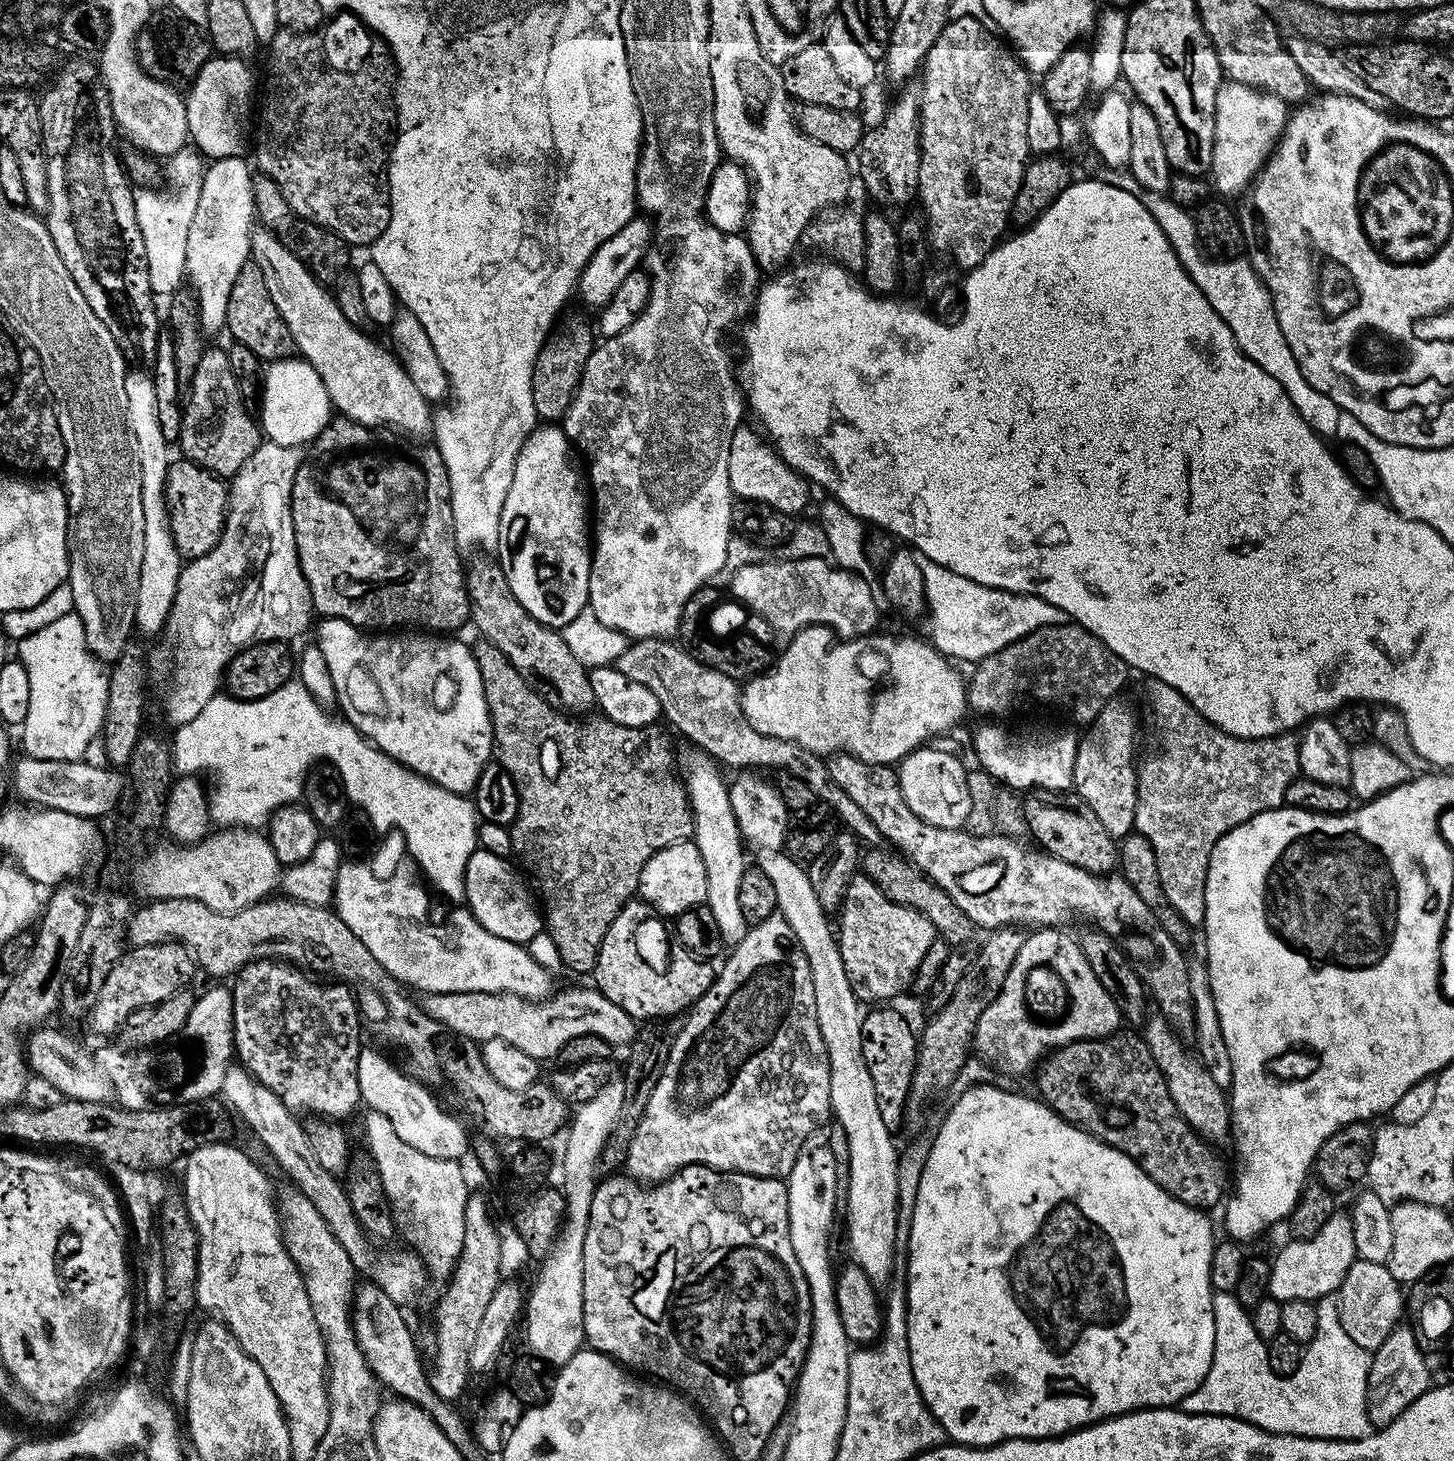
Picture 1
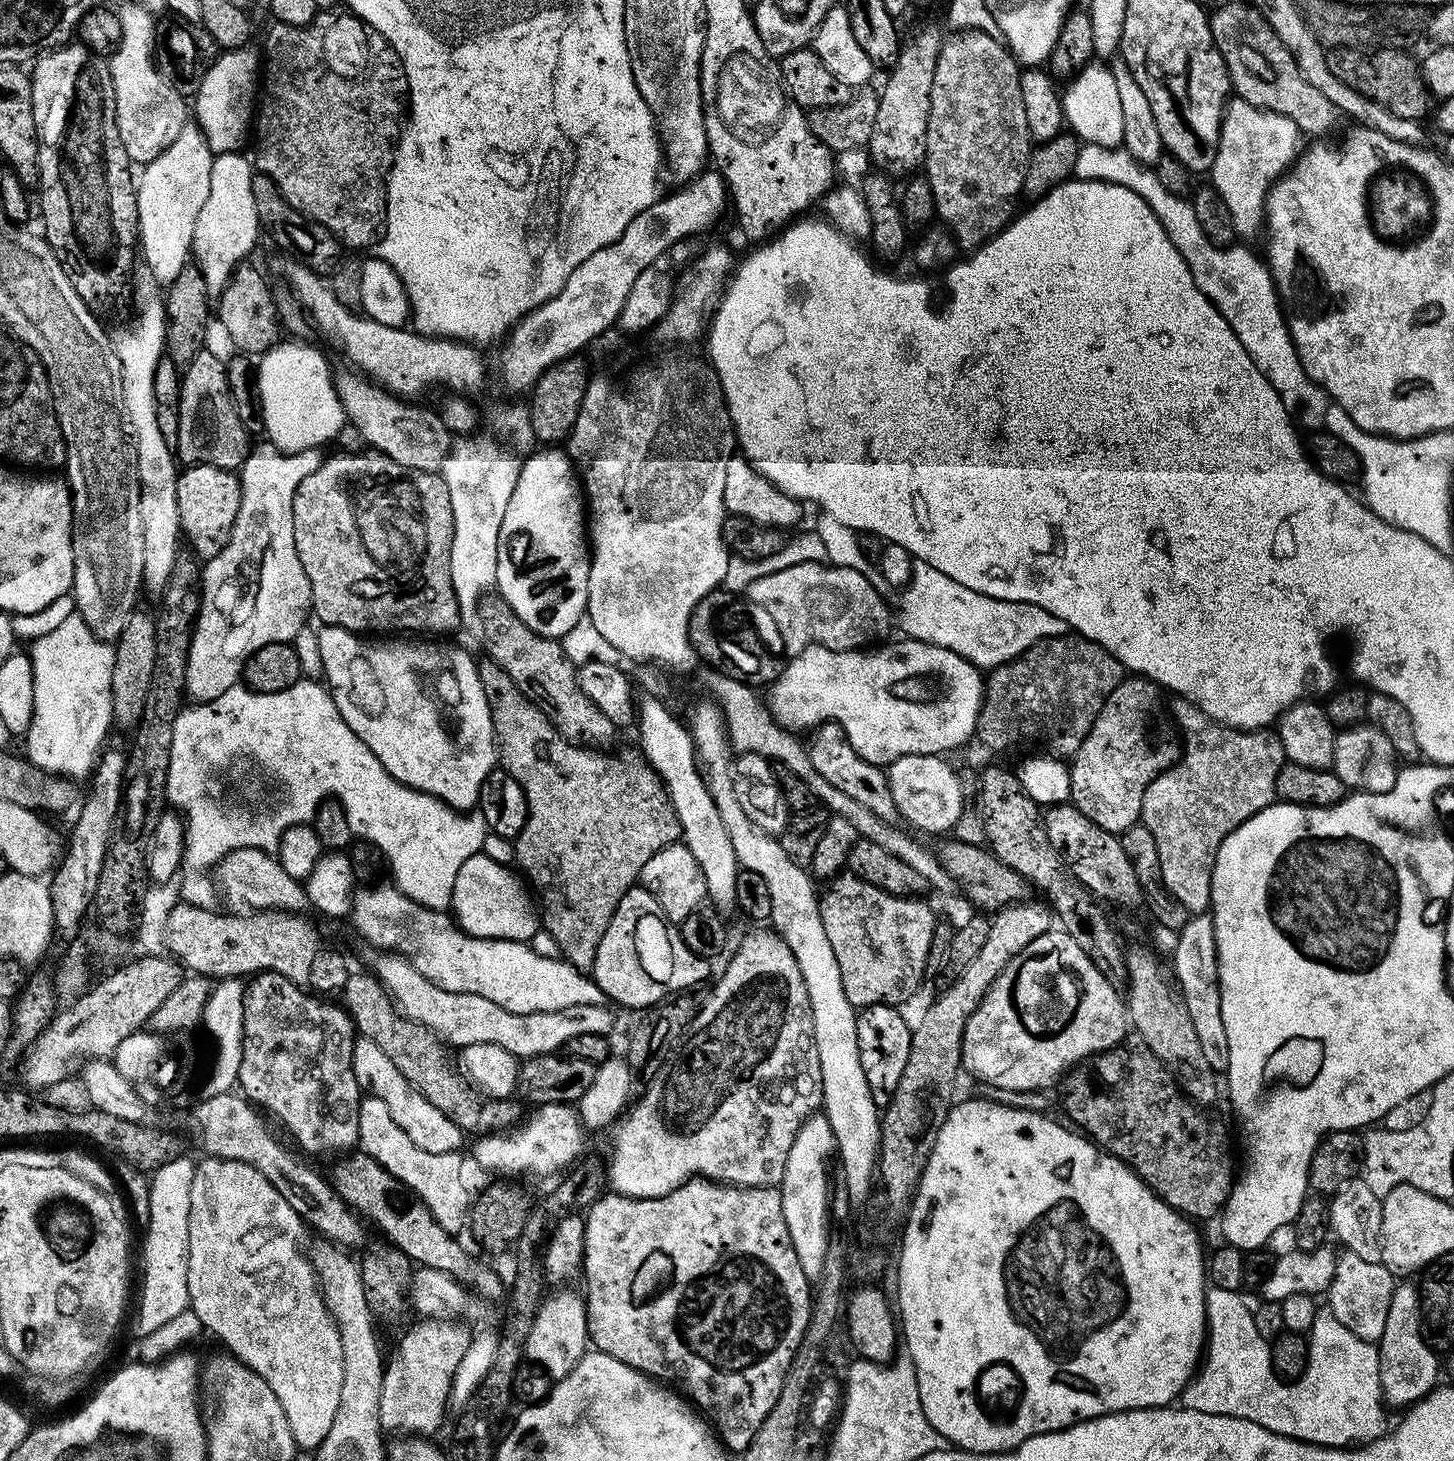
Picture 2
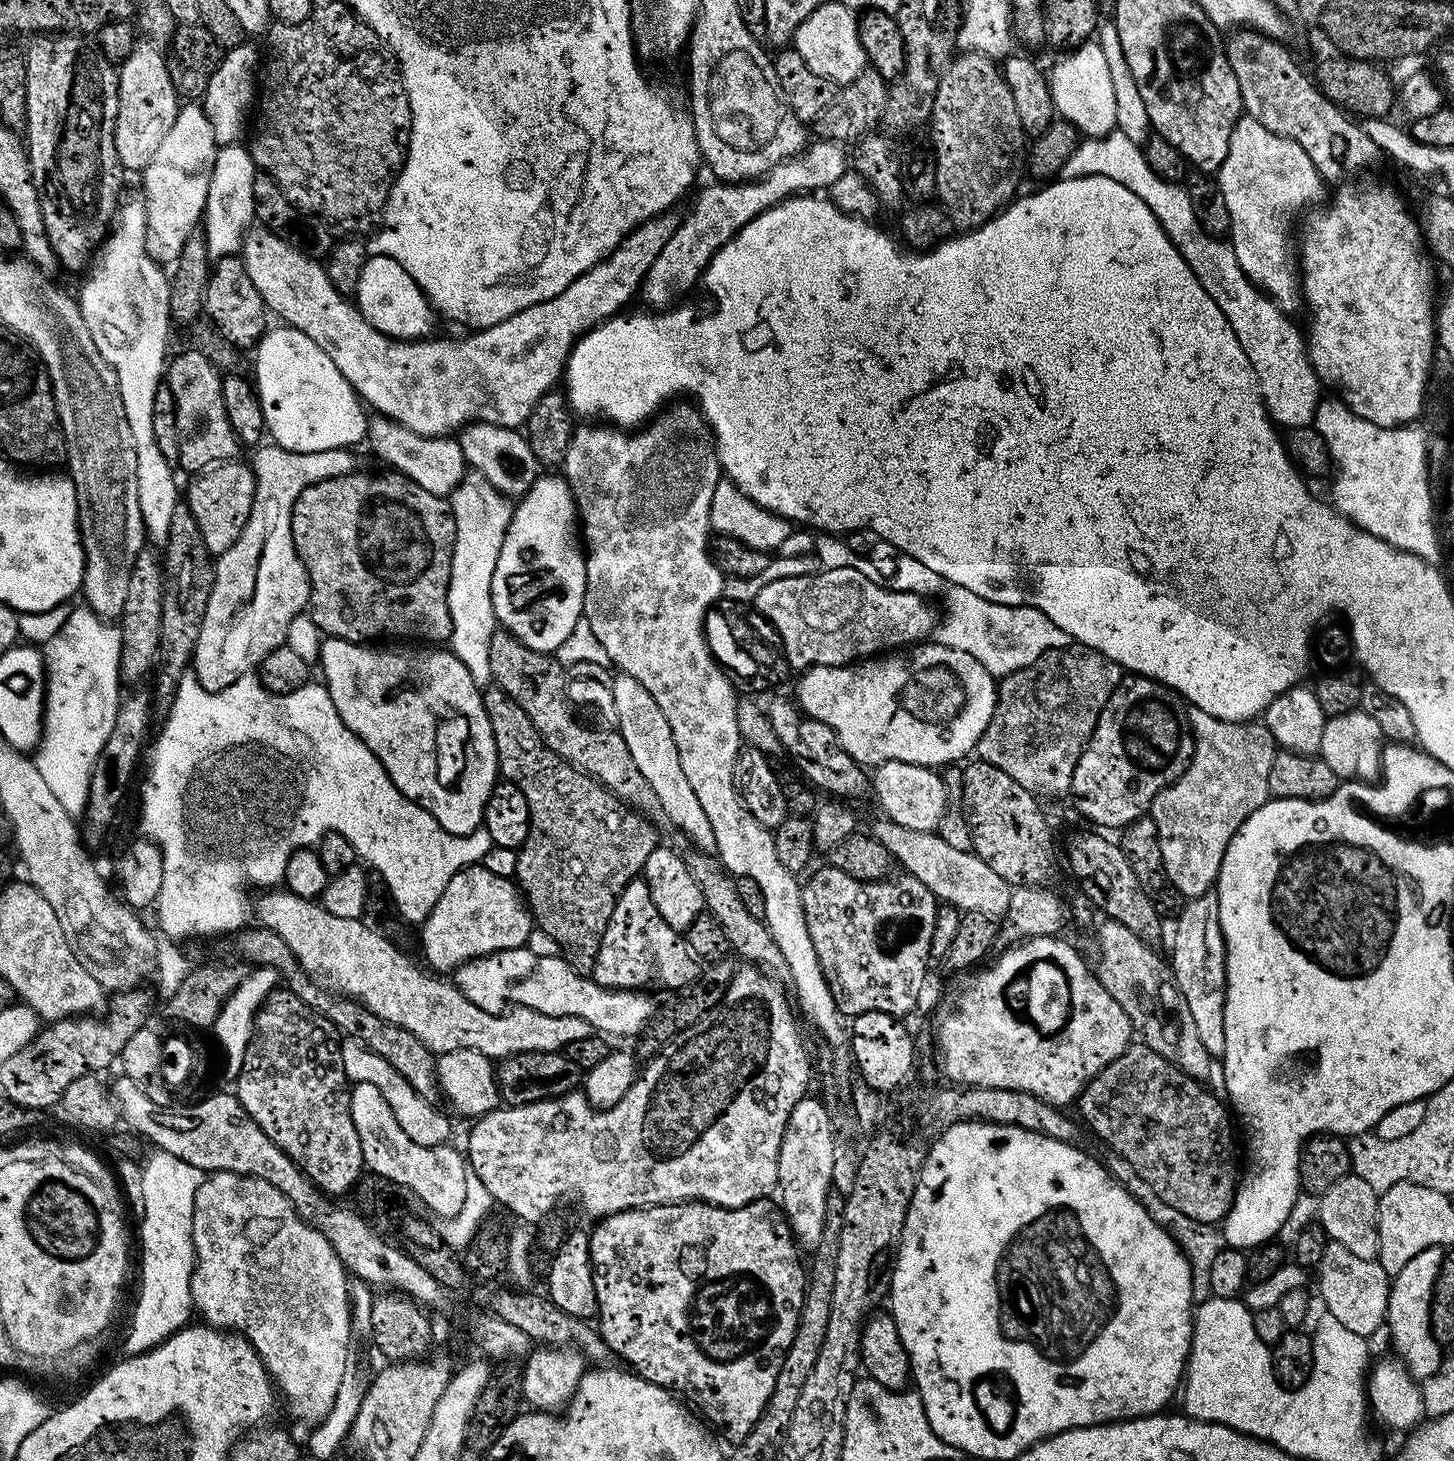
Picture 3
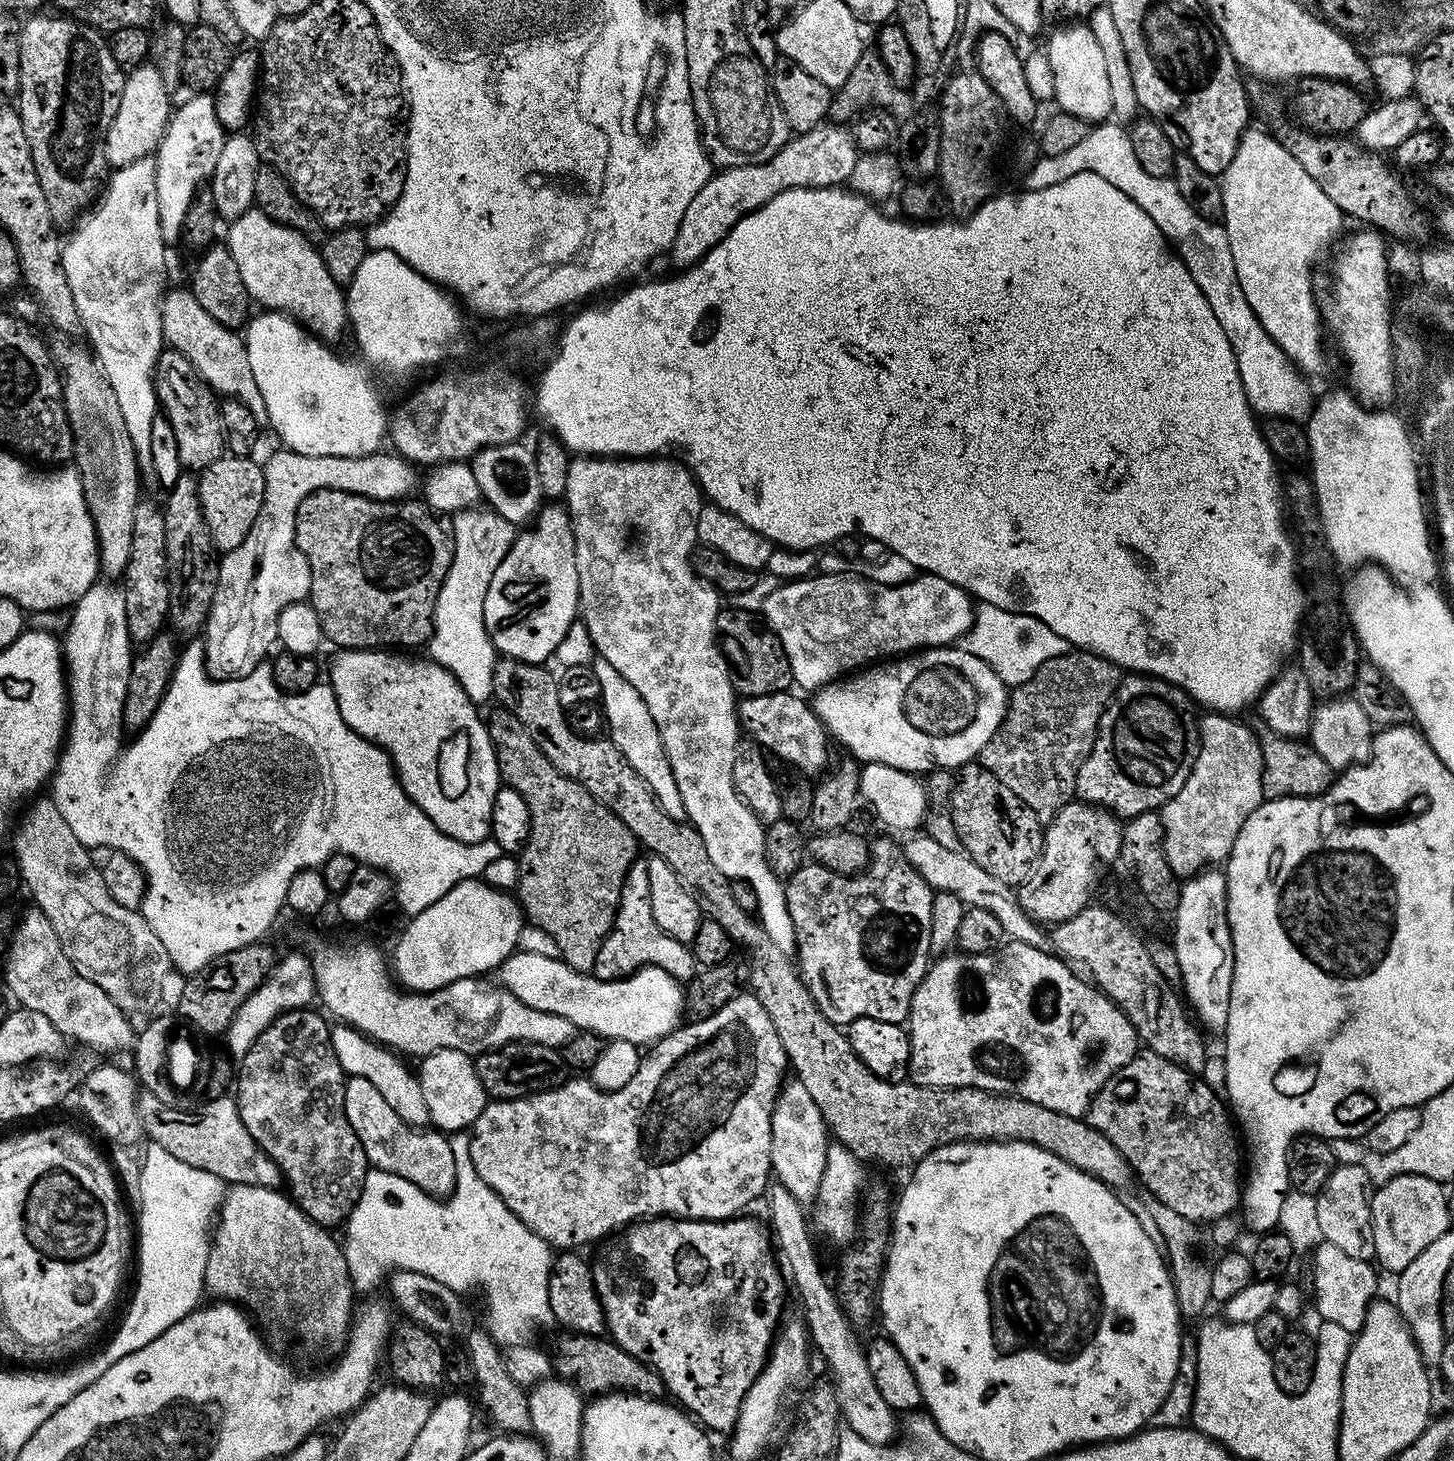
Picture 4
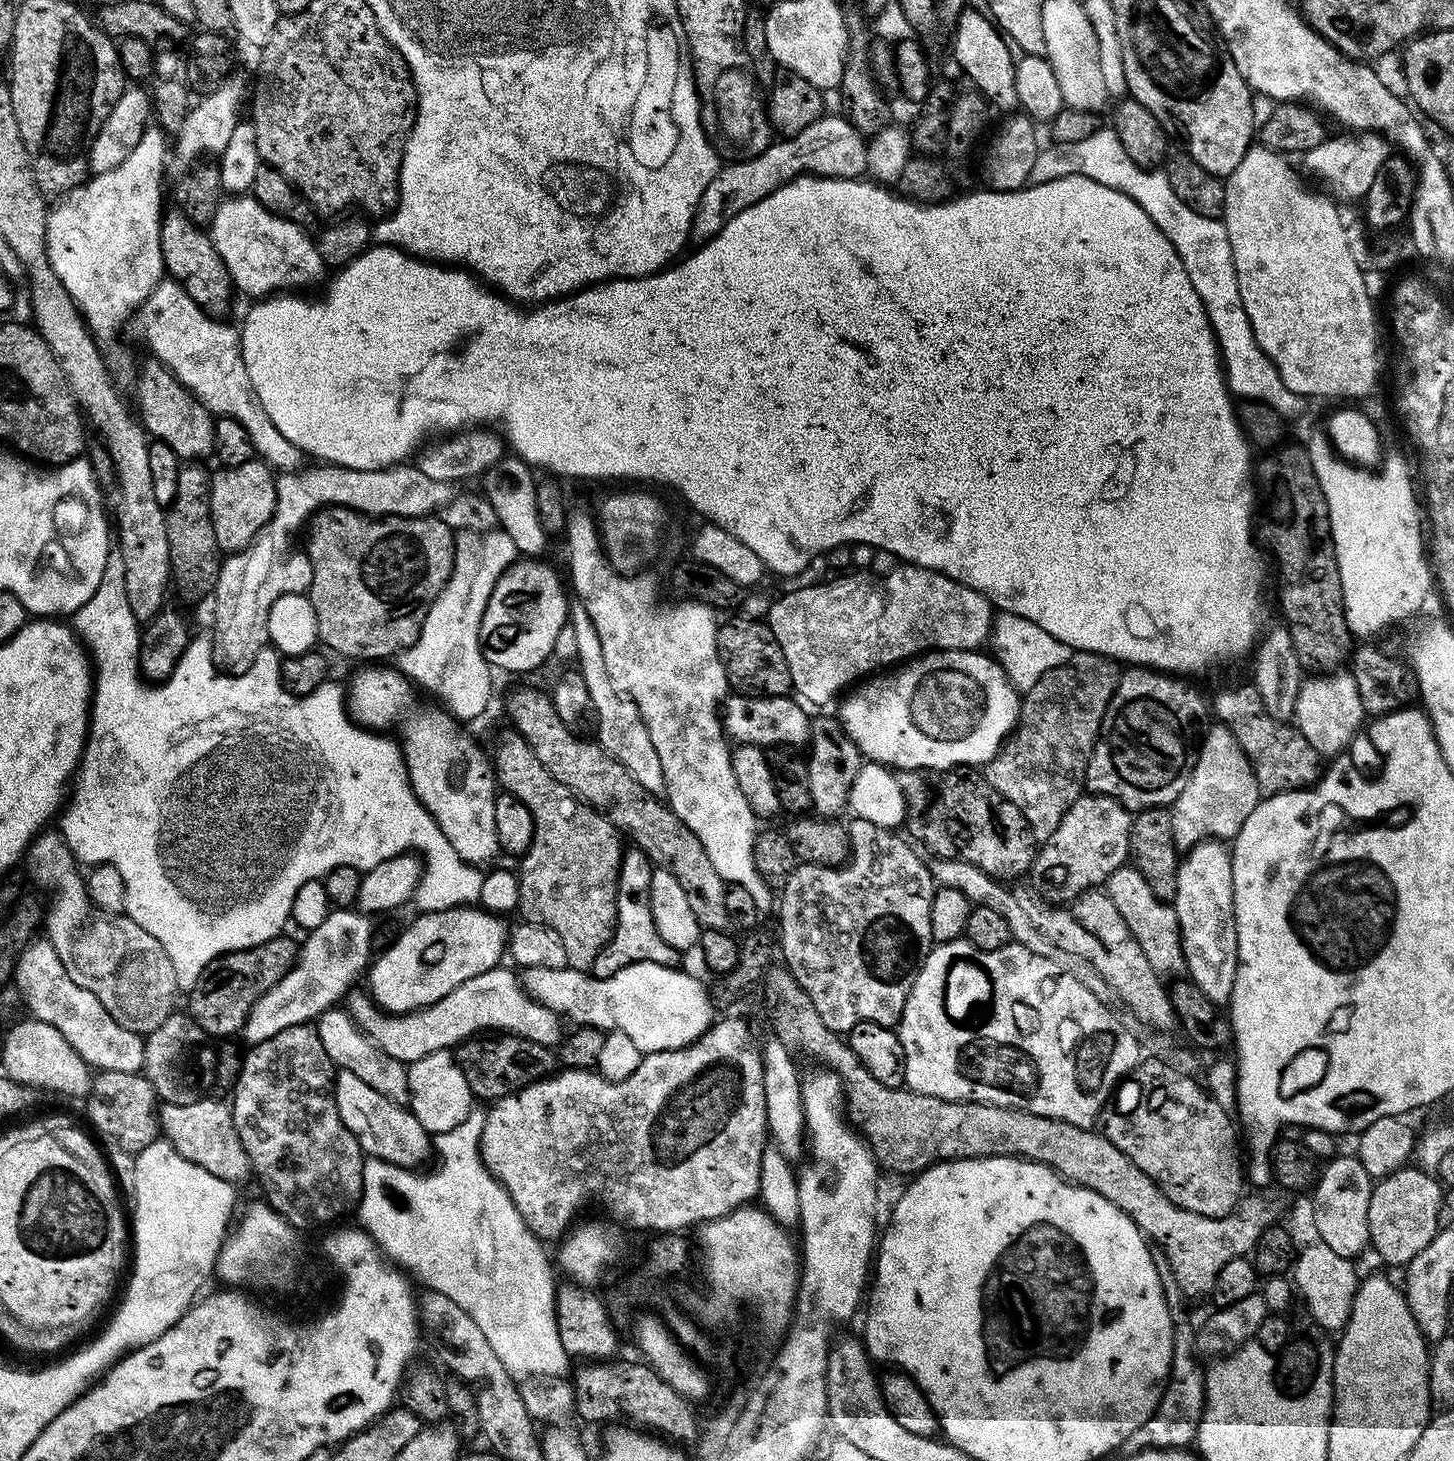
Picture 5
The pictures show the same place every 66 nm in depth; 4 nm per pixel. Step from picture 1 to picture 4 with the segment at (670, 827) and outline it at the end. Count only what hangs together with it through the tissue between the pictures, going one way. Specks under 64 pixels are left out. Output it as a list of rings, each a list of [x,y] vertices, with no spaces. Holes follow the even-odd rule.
[[[496,706],[496,709],[492,712],[492,717],[487,717],[486,723],[488,725],[488,733],[492,739],[492,745],[496,751],[496,761],[498,762],[501,781],[507,787],[518,790],[518,794],[522,794],[522,798],[526,798],[526,806],[530,806],[530,822],[532,823],[530,838],[526,842],[524,851],[519,853],[518,856],[520,877],[514,889],[515,895],[518,897],[518,903],[529,925],[540,927],[546,934],[550,934],[551,938],[554,938],[554,942],[558,944],[559,959],[569,964],[575,972],[591,973],[594,962],[598,958],[598,950],[602,950],[602,942],[610,934],[612,923],[616,920],[616,905],[620,903],[620,891],[624,885],[626,874],[630,870],[630,866],[638,858],[638,852],[636,852],[636,848],[638,849],[637,838],[622,822],[622,818],[615,816],[606,805],[595,800],[581,784],[566,778],[553,766],[550,758],[546,758],[546,754],[542,754],[542,750],[538,750],[534,738],[530,738],[526,726],[522,726],[522,722],[518,722],[518,718],[514,713],[503,706]]]

